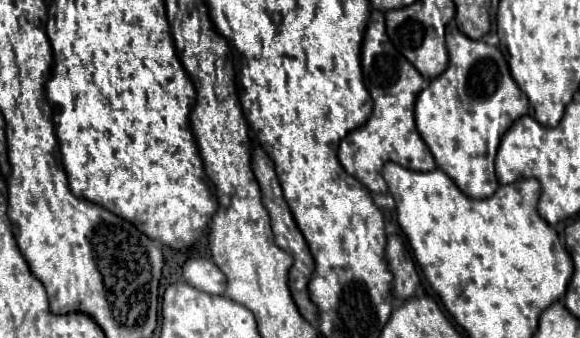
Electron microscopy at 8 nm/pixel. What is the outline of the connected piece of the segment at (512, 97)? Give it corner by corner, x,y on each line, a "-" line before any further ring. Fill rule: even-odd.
455,23
447,25
449,67
423,89
415,103
417,129
431,149
435,163
461,191
473,199
485,199
499,187
495,177
495,153
503,133
519,117
529,113
529,101
513,81
509,65
497,47
473,41
-
499,123
499,129
493,127

